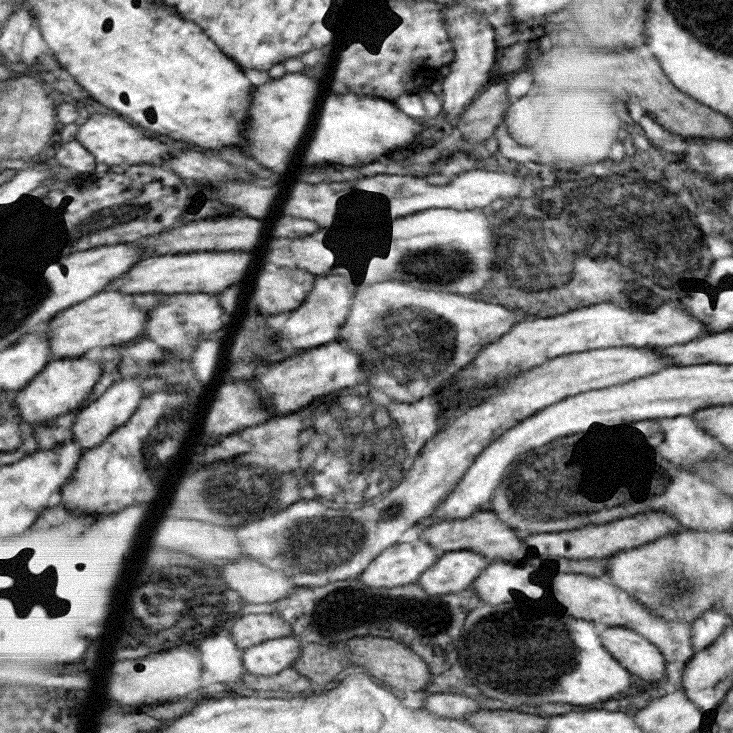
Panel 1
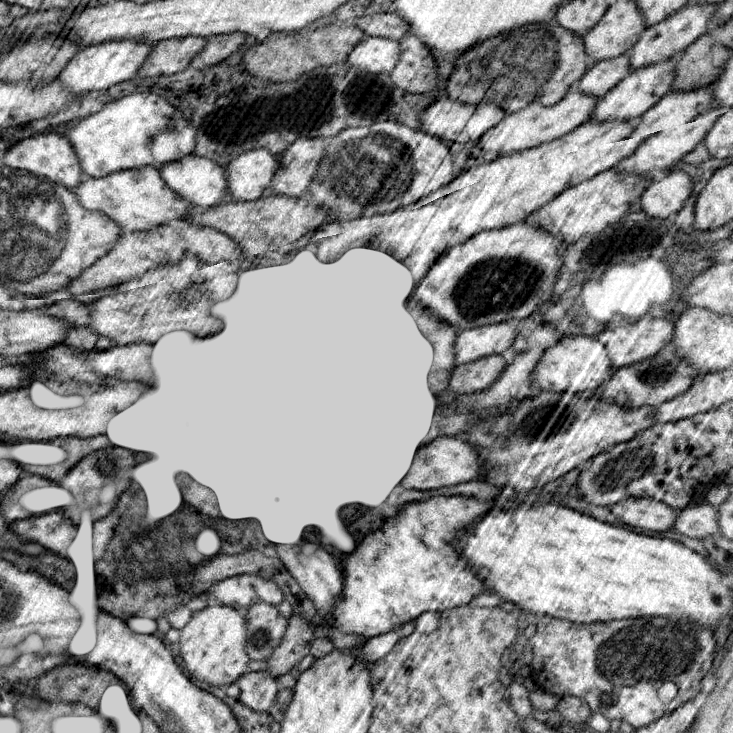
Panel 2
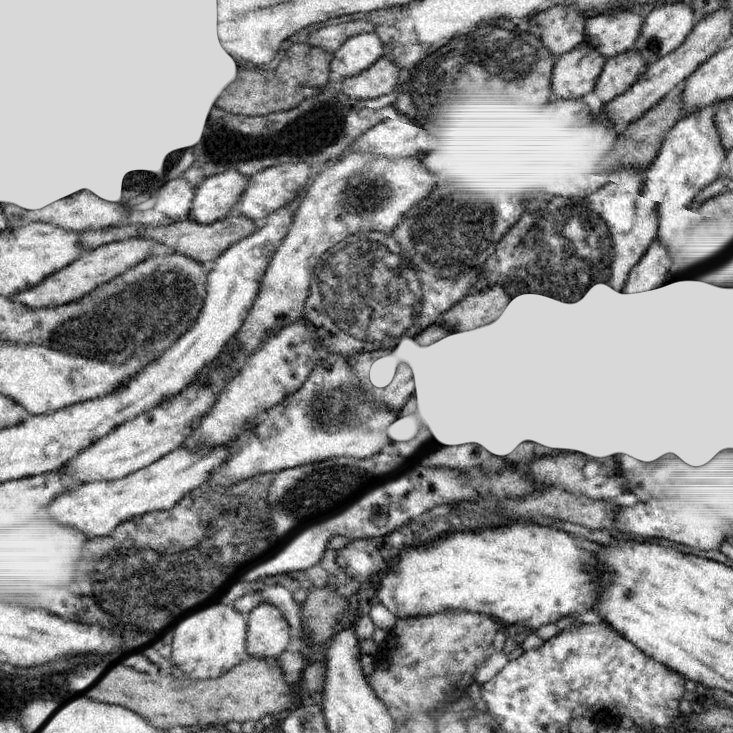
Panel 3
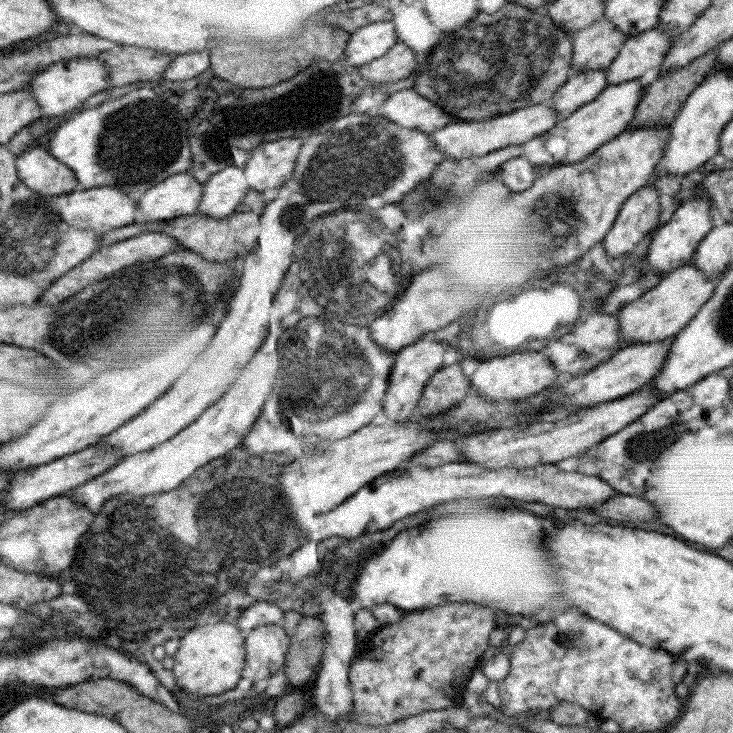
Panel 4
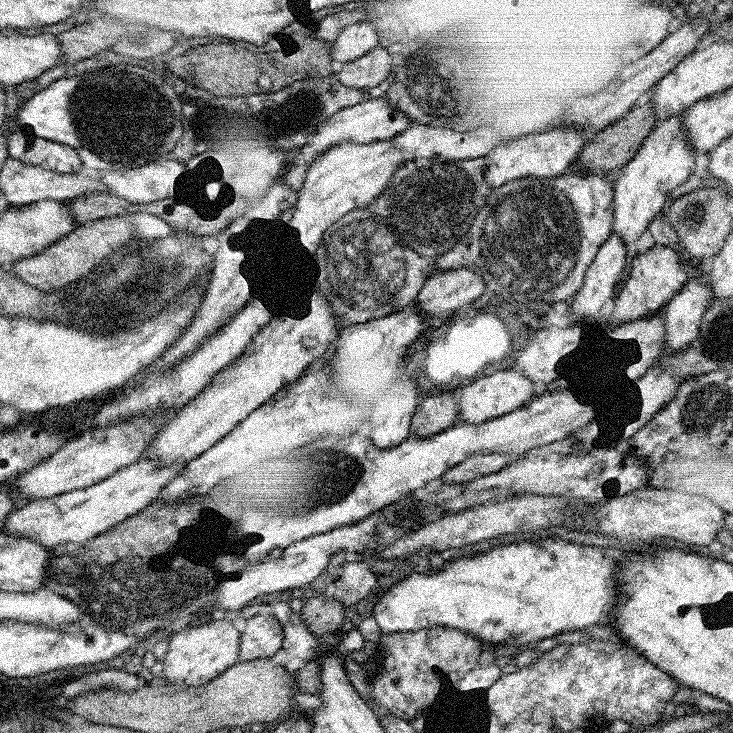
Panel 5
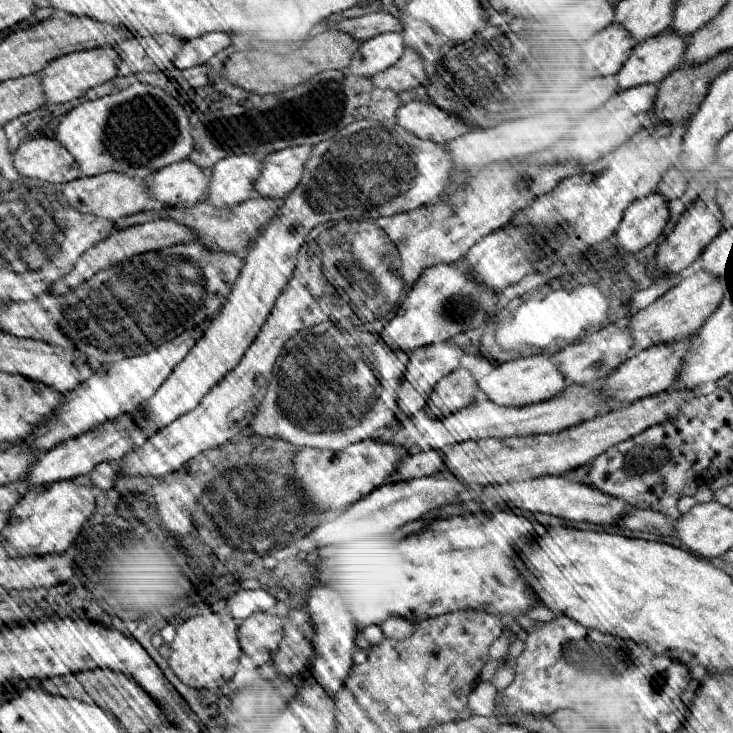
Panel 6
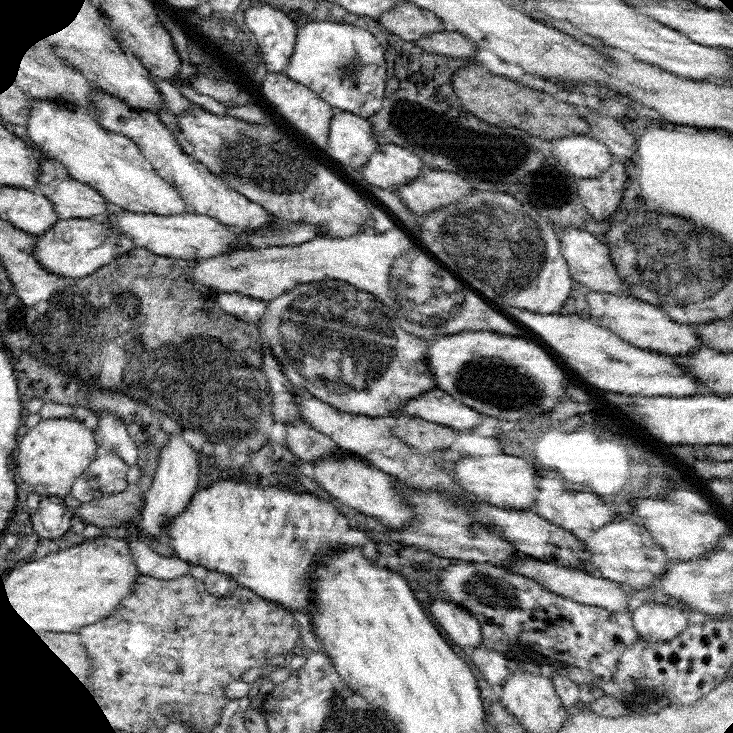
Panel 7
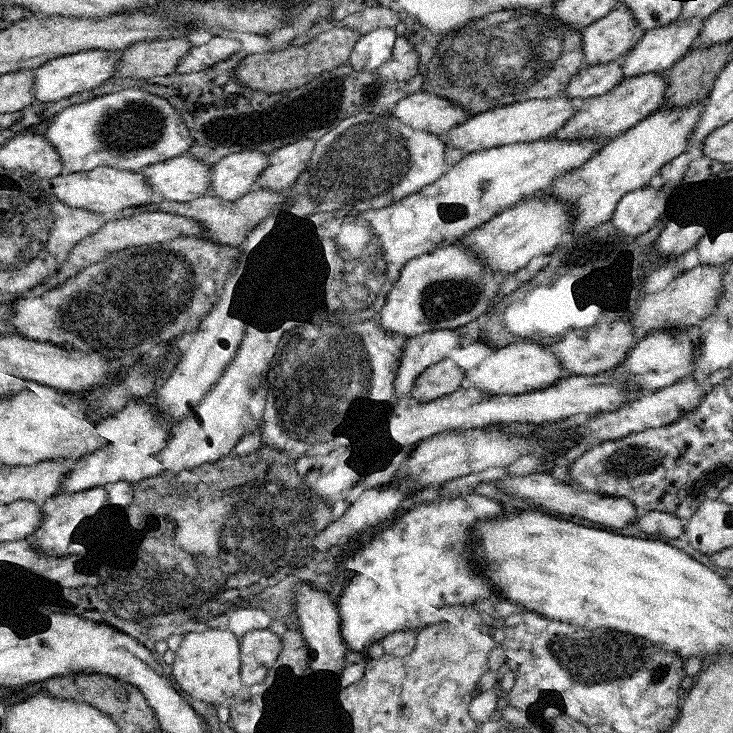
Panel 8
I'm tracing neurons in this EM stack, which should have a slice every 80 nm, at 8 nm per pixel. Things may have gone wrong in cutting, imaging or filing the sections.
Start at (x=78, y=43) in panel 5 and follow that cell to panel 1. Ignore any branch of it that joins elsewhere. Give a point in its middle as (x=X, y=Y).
(x=517, y=731)

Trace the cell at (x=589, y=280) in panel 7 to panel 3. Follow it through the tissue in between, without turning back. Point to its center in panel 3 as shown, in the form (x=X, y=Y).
(x=403, y=138)

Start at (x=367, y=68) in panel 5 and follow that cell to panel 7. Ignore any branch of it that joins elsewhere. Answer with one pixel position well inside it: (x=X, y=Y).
(x=601, y=196)

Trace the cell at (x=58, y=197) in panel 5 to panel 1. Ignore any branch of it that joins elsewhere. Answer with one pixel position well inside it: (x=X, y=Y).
(x=592, y=598)

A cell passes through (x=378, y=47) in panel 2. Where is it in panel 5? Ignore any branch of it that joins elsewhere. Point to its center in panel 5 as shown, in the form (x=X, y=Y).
(x=355, y=41)

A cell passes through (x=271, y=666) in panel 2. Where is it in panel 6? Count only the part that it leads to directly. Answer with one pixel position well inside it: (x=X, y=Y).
(x=297, y=648)

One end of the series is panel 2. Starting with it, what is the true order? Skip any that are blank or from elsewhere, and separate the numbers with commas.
2, 7, 8, 6, 4, 1, 3, 5

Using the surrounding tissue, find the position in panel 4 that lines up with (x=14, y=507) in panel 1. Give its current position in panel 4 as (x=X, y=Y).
(x=689, y=125)

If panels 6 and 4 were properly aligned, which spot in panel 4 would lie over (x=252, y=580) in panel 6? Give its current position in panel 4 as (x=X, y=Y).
(x=255, y=591)

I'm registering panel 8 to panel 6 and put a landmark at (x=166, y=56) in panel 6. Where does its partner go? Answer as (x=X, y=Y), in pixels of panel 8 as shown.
(x=158, y=61)

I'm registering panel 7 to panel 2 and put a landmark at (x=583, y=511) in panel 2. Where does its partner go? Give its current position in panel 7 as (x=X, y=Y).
(x=417, y=592)

